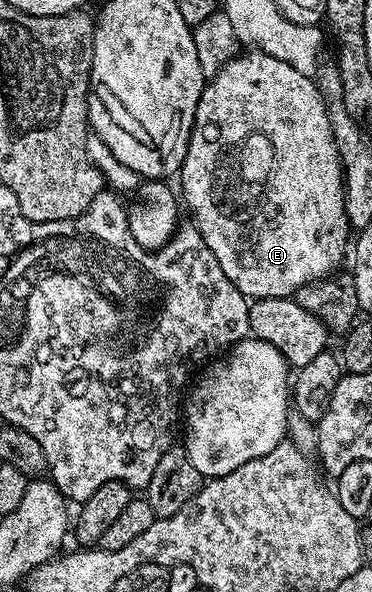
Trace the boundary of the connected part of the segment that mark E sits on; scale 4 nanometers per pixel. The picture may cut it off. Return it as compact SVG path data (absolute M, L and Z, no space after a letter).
M252 48L247 52L237 53L225 66L217 69L214 77L205 81L204 91L198 100L198 112L194 116L190 144L186 148L186 160L180 165L178 190L182 195L183 205L188 205L188 210L192 213L191 221L198 228L202 240L206 240L210 252L214 252L218 264L222 264L222 272L226 272L228 279L252 300L286 298L303 285L328 278L341 269L340 261L344 258L344 249L347 246L349 249L350 246L350 227L344 203L344 170L340 165L340 153L334 140L326 99L319 85L312 81L309 75L298 72L298 68L290 68L290 64L274 60L274 56L261 50Z

